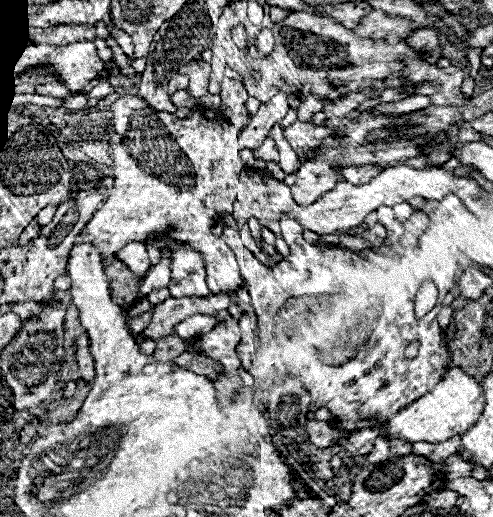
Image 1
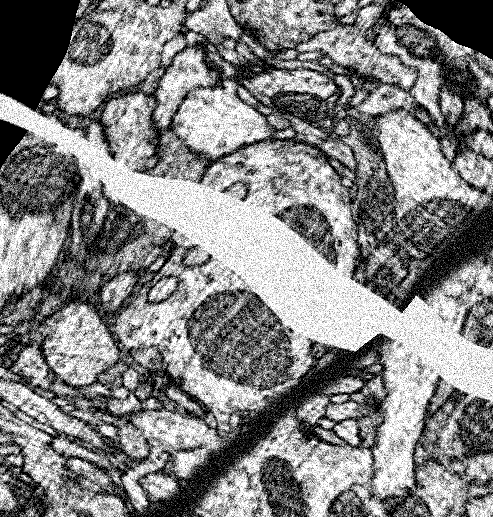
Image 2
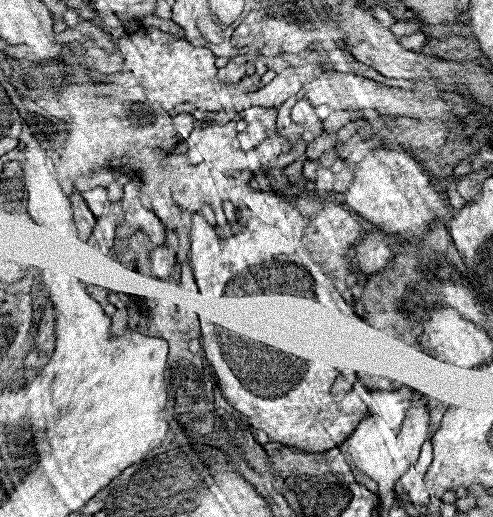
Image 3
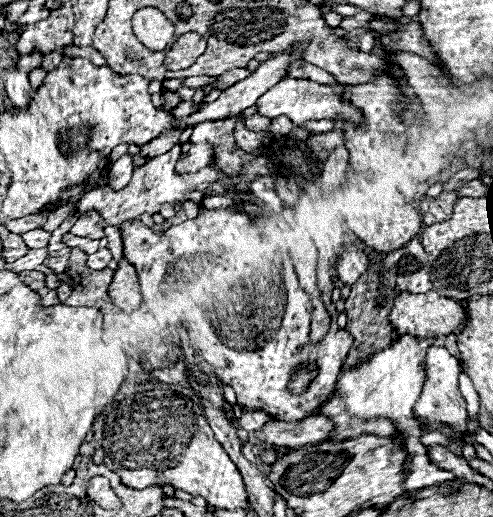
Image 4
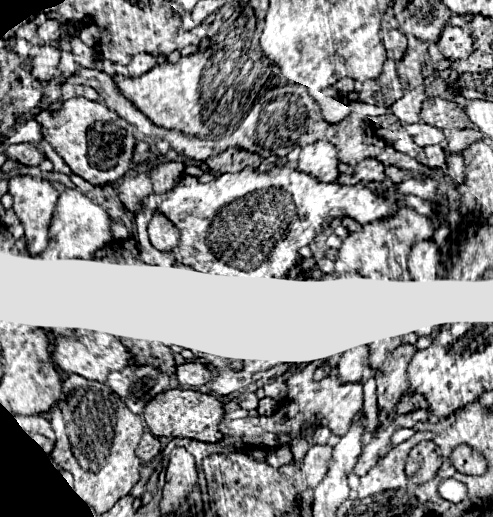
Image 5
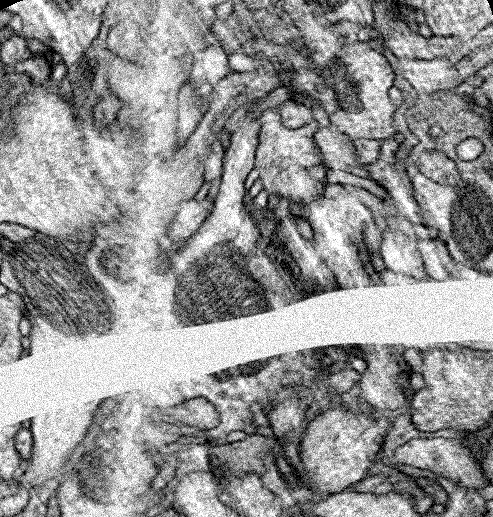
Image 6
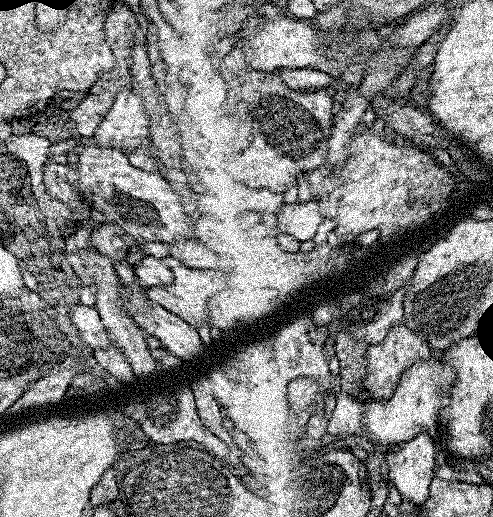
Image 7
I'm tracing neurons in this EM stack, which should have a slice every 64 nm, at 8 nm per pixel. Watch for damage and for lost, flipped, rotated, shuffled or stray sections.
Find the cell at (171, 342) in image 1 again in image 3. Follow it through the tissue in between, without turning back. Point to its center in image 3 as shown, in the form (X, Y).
(120, 321)

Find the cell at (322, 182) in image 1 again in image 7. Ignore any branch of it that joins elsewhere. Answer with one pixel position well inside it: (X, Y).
(231, 305)

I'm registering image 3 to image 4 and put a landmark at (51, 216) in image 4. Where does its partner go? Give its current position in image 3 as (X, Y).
(116, 172)

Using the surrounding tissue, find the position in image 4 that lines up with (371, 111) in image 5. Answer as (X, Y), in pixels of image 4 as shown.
(54, 272)

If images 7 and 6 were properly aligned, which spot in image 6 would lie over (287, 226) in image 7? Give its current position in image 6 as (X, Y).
(389, 230)

